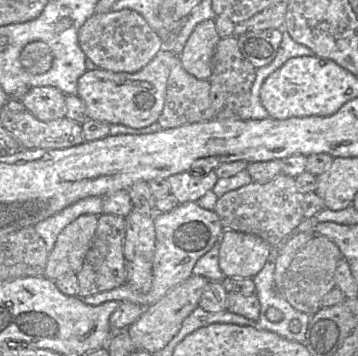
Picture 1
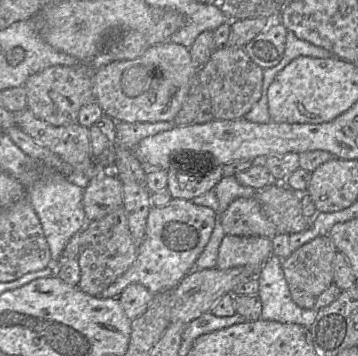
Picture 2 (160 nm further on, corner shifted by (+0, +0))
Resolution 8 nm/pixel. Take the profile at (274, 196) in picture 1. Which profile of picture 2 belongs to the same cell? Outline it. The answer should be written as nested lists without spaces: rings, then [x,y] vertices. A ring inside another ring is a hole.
[[[255,196],[238,198],[219,215],[225,235],[260,236],[273,239],[277,234],[274,224],[265,216]]]

